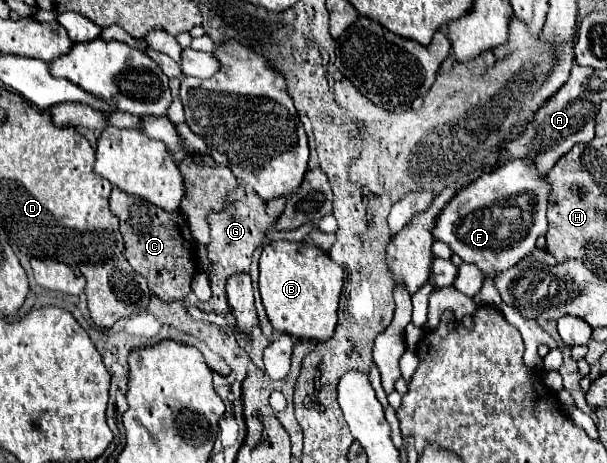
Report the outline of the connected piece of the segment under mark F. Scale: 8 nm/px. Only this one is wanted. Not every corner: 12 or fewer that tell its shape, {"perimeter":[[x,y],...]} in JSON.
{"perimeter":[[530,160],[476,178],[438,214],[434,238],[494,276],[546,234],[548,192]]}

